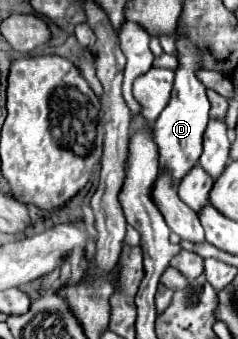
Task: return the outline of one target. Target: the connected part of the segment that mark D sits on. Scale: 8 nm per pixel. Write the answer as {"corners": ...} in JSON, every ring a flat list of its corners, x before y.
{"corners":[[180,39,176,43,176,47,178,47,178,53,180,53,180,57,178,57,180,67,176,71,172,97,170,97,166,109,158,115,158,119,154,121,154,127,152,127,152,139,156,143,158,161,160,161,158,169,160,169,160,173,164,173,164,171,170,173,172,185,178,185,182,181,182,177,194,165,198,165,198,159,202,155,202,133,206,129,208,109,210,109,206,89,194,75,194,71,198,69,200,51,194,49,194,45,188,39]]}

